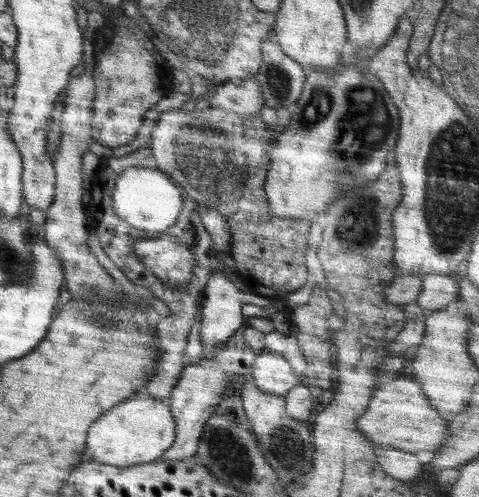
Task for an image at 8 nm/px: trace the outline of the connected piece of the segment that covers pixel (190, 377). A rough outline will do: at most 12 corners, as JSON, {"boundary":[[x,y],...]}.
{"boundary":[[242,329],[186,364],[167,400],[176,423],[160,458],[195,456],[230,378],[257,354]]}

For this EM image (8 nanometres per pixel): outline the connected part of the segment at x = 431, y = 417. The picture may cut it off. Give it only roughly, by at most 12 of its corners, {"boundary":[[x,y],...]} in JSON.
{"boundary":[[396,378],[358,428],[378,444],[436,452],[448,424],[420,384]]}

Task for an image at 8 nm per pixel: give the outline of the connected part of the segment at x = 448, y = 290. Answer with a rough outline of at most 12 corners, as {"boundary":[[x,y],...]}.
{"boundary":[[449,275],[422,278],[414,302],[430,312],[460,298],[459,284]]}

